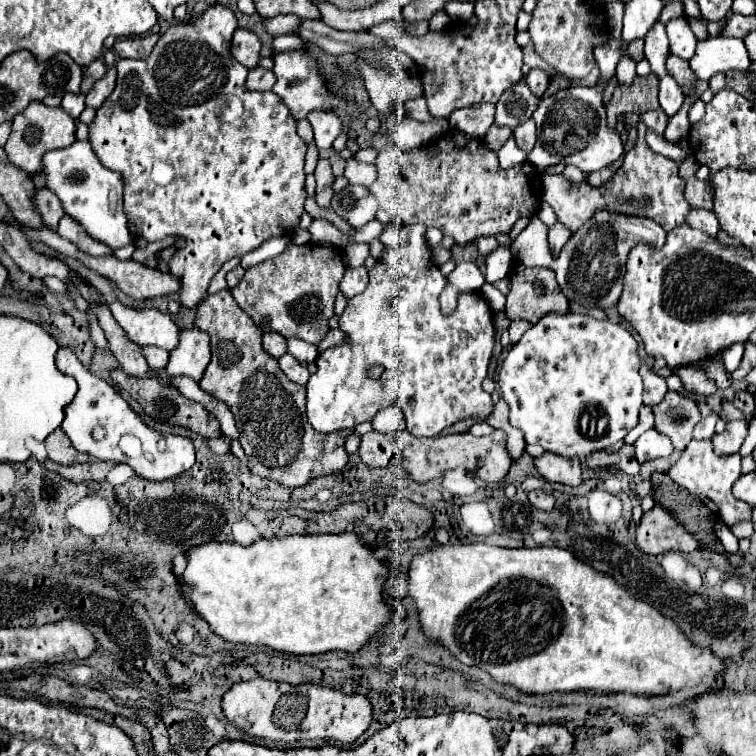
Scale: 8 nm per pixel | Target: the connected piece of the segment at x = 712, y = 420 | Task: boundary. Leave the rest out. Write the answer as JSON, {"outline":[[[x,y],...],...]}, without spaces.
{"outline":[[[711,413],[709,417],[705,417],[705,419],[695,427],[693,437],[695,437],[695,439],[711,439],[717,421],[719,421],[719,415],[717,415],[717,413]]]}

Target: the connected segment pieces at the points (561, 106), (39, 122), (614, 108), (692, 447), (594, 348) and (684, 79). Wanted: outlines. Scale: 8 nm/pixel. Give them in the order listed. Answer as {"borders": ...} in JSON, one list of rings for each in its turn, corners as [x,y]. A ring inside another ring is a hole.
{"borders":[[[[607,33],[607,45],[597,47],[597,63],[601,69],[599,81],[593,87],[574,86],[555,93],[539,103],[533,119],[537,123],[537,143],[527,157],[527,161],[537,169],[545,171],[553,165],[575,165],[583,173],[593,173],[605,169],[623,157],[623,145],[619,133],[607,125],[607,113],[603,105],[603,87],[615,75],[615,65],[619,61],[619,49],[615,39]]],[[[29,103],[27,109],[13,119],[13,127],[5,145],[5,153],[13,167],[19,167],[27,173],[39,173],[39,161],[43,157],[43,151],[61,149],[61,147],[71,145],[73,141],[75,141],[73,117],[69,117],[61,107],[51,109],[43,103]]],[[[647,75],[647,77],[635,77],[631,85],[619,85],[613,93],[613,99],[609,103],[611,113],[645,113],[647,111],[647,99],[657,99],[659,93],[659,77]]],[[[691,441],[687,445],[687,449],[679,455],[679,459],[675,461],[675,465],[667,471],[667,475],[679,483],[679,487],[687,489],[691,495],[699,497],[703,503],[707,503],[707,507],[727,525],[733,527],[735,523],[741,521],[749,521],[751,519],[751,507],[747,503],[737,501],[731,495],[731,487],[733,483],[739,479],[741,475],[741,457],[739,453],[735,455],[727,455],[727,457],[719,457],[713,453],[711,449],[711,441]]],[[[547,313],[537,325],[529,327],[523,337],[509,349],[499,371],[497,385],[501,389],[501,397],[509,405],[509,423],[523,431],[525,443],[539,445],[545,451],[567,459],[585,459],[589,453],[601,451],[625,439],[625,435],[637,425],[639,409],[643,405],[643,381],[639,375],[637,341],[633,335],[617,323],[597,321],[579,313]],[[585,407],[601,407],[601,413],[607,417],[607,429],[601,439],[587,439],[579,431],[579,421]]],[[[669,55],[667,57],[667,73],[675,79],[675,81],[679,81],[679,85],[683,85],[683,89],[685,89],[685,95],[691,91],[691,87],[695,85],[695,75],[693,75],[693,71],[691,71],[691,67],[689,67],[689,63],[687,61],[683,61],[683,59],[679,59],[679,57],[675,57],[675,55]]]]}

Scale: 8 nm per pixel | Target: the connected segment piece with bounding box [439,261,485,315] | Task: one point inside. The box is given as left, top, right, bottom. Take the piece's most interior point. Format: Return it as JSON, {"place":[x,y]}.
{"place":[466,278]}

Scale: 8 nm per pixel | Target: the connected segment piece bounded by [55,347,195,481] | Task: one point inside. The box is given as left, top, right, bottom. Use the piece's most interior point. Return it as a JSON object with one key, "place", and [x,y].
{"place":[153,456]}

